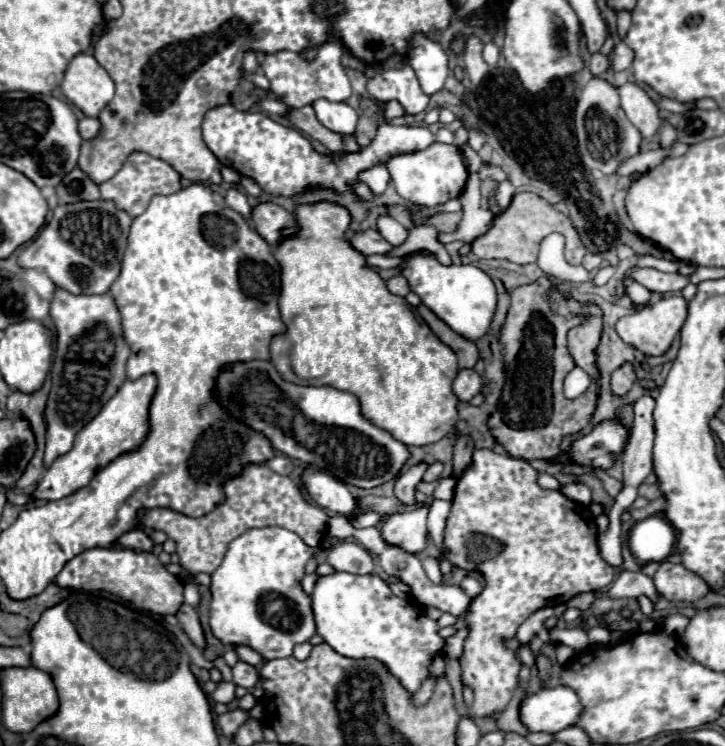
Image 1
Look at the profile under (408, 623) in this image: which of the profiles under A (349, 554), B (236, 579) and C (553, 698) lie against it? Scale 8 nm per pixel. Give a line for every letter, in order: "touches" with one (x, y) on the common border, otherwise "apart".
A: touches (355, 573)
B: touches (313, 613)
C: apart

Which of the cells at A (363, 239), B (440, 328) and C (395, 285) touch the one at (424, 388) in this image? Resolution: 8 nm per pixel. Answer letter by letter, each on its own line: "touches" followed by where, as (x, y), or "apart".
A: touches (355, 248)
B: touches (438, 337)
C: touches (391, 292)

